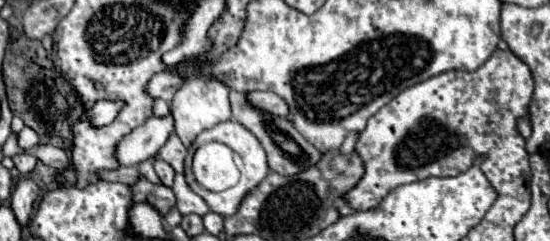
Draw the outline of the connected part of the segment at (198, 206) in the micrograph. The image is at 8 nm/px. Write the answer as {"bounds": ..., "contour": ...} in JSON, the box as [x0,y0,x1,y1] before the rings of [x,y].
{"bounds":[173,175,209,217],"contour":[[[175,175],[173,191],[175,191],[175,197],[177,197],[177,211],[179,211],[181,215],[195,213],[195,215],[203,217],[203,215],[209,213],[207,203],[189,189],[189,185],[187,185],[187,181],[185,181],[183,175]]]}

